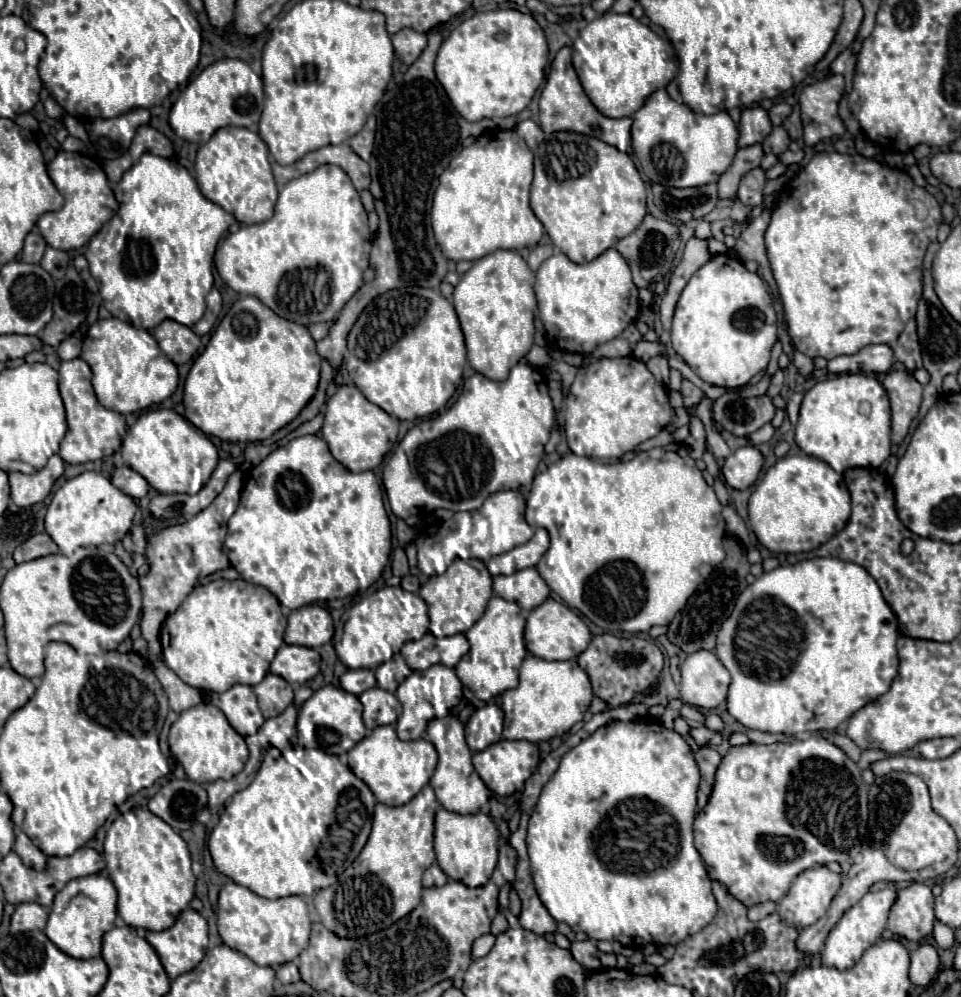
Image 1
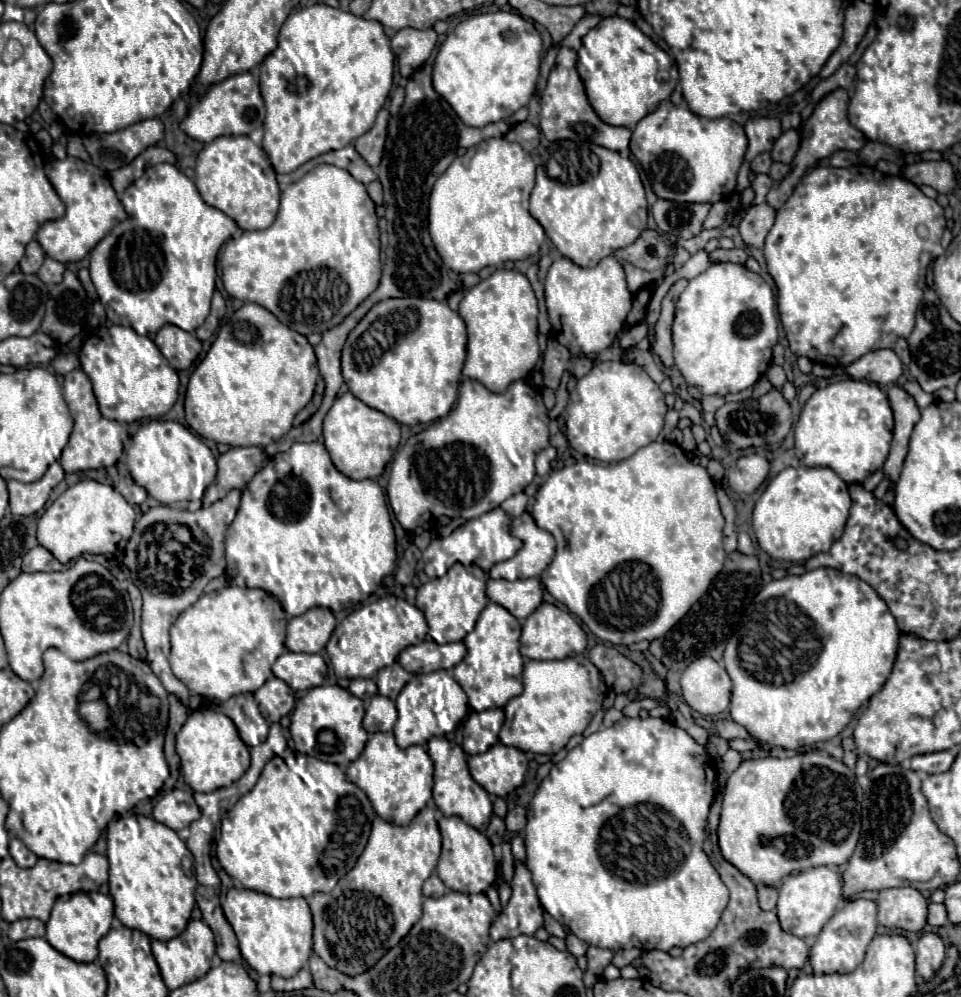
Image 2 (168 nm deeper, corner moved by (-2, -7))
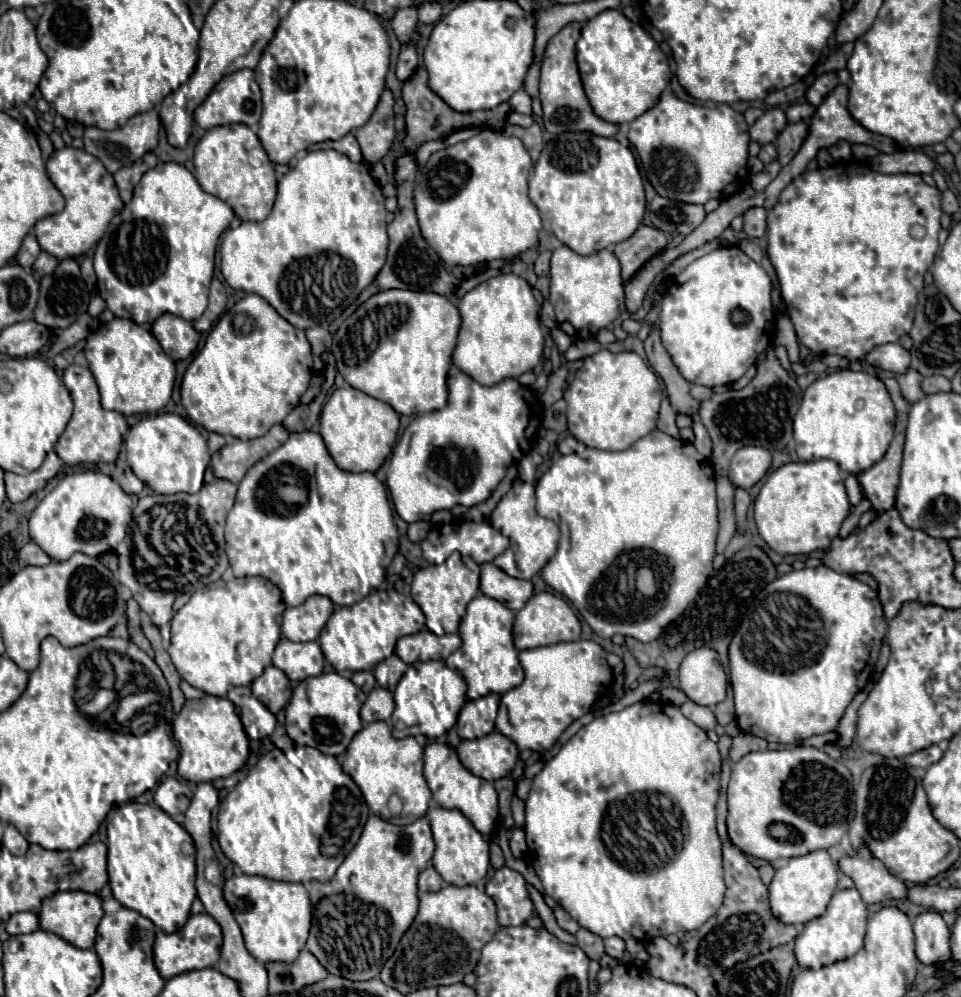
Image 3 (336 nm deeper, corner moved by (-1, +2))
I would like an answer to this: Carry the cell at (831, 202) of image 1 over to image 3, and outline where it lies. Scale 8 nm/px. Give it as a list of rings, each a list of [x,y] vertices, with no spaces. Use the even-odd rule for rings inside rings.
[[[839,164],[825,170],[815,172],[803,172],[797,176],[779,196],[779,202],[775,208],[767,214],[767,240],[769,248],[767,254],[775,266],[781,296],[789,310],[789,316],[793,320],[793,326],[797,330],[797,338],[803,346],[807,346],[813,354],[825,356],[825,354],[837,354],[847,360],[863,360],[869,350],[873,350],[879,344],[897,342],[903,334],[911,330],[913,324],[913,312],[917,304],[917,294],[923,290],[923,276],[927,268],[933,264],[935,252],[939,252],[937,234],[941,230],[939,218],[941,218],[941,192],[933,186],[927,186],[919,174],[881,174],[871,170],[867,164]],[[915,228],[923,228],[921,234],[915,234]]]

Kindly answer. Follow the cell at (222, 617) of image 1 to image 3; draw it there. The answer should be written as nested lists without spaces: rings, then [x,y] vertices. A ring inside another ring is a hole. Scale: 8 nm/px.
[[[261,576],[251,578],[222,579],[197,590],[189,602],[171,620],[171,646],[169,656],[183,680],[211,696],[227,696],[231,686],[249,686],[255,676],[261,676],[265,666],[271,664],[273,650],[281,640],[281,616],[285,604],[281,590]]]

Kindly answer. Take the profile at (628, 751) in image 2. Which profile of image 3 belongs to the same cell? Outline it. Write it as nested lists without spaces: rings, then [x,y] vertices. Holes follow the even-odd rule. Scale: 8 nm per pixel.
[[[637,702],[619,712],[609,712],[587,726],[583,726],[533,778],[529,798],[525,800],[525,834],[529,846],[529,864],[543,882],[545,894],[549,894],[557,904],[561,904],[583,928],[591,930],[601,938],[619,936],[623,940],[637,938],[641,942],[655,936],[669,936],[695,930],[703,926],[721,906],[725,896],[723,868],[721,868],[721,840],[715,828],[715,806],[719,800],[721,778],[721,754],[715,742],[711,742],[697,724],[681,714],[673,704],[665,708],[657,702]]]

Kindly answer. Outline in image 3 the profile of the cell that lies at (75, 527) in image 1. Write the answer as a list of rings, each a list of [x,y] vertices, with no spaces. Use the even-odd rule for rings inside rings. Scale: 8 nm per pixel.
[[[77,472],[65,476],[47,496],[37,504],[29,518],[29,536],[43,548],[51,560],[63,562],[75,552],[87,556],[101,556],[117,548],[125,538],[131,522],[133,500],[121,490],[117,482],[101,472]]]

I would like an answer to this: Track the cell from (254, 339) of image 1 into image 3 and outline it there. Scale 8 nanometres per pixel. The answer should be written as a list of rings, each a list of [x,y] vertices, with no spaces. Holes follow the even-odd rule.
[[[255,294],[241,298],[221,320],[213,326],[203,350],[189,364],[181,382],[181,402],[187,416],[197,426],[223,436],[235,436],[239,440],[251,440],[267,434],[273,424],[281,424],[285,416],[299,404],[299,398],[311,380],[311,346],[305,332],[287,324],[267,300]]]

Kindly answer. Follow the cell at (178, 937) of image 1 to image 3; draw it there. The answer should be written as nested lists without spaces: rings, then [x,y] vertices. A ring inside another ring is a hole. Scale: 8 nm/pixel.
[[[193,914],[179,932],[165,934],[159,930],[153,952],[155,952],[155,966],[165,980],[189,970],[213,968],[221,952],[221,928],[209,914]]]

